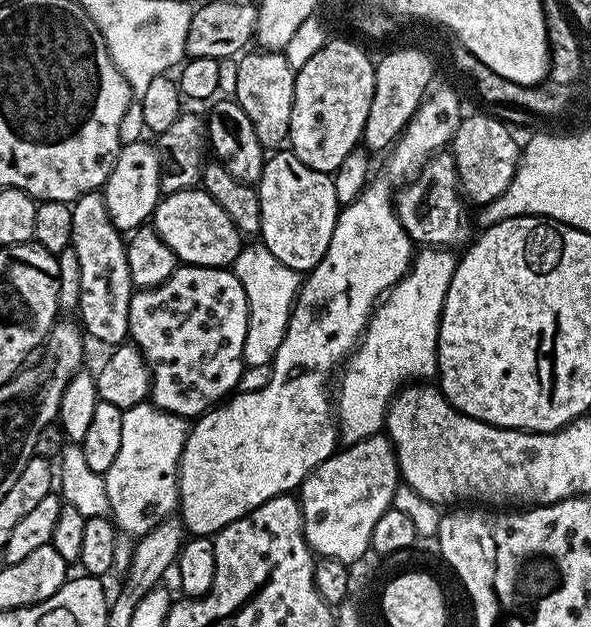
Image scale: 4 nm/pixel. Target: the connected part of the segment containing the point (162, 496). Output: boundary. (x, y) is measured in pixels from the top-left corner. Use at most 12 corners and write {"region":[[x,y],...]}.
{"region":[[147,401],[125,408],[105,473],[123,536],[178,507],[188,423]]}

